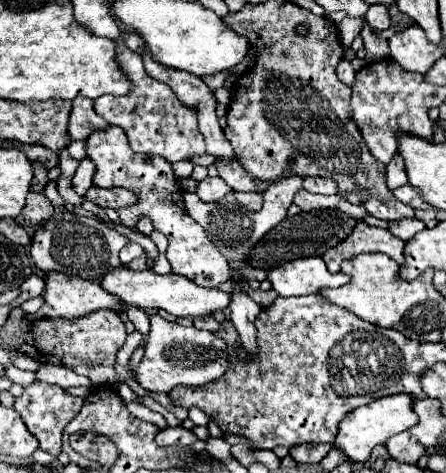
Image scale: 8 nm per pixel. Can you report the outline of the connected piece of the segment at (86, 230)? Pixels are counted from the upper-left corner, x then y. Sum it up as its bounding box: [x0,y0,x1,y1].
[31,212,129,282]

